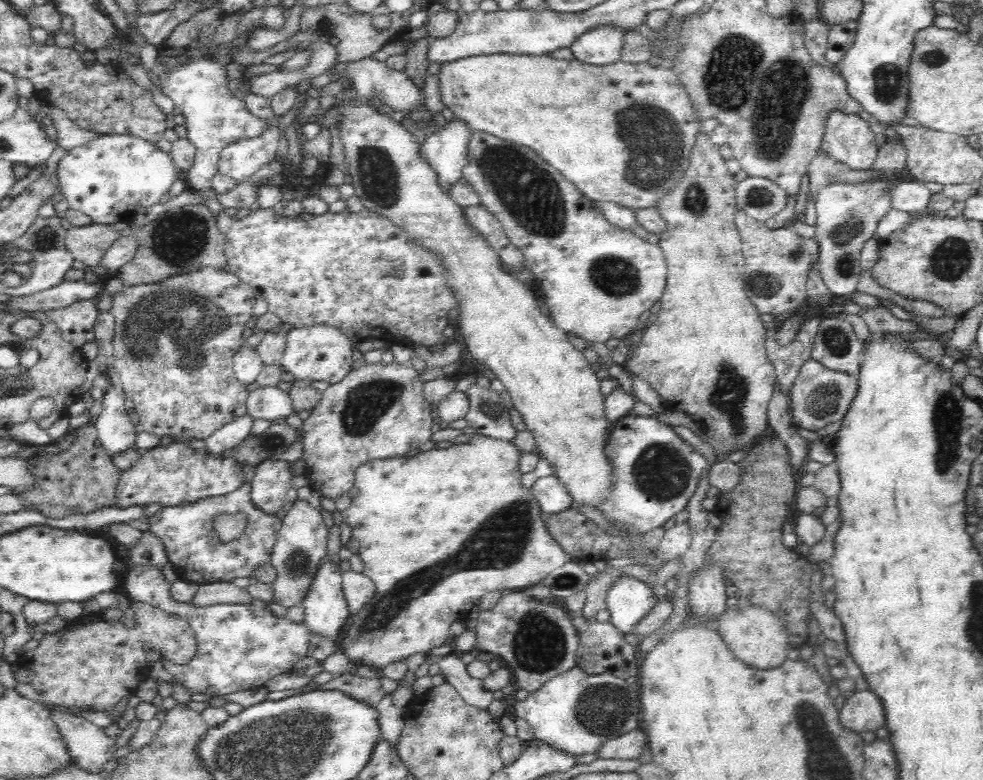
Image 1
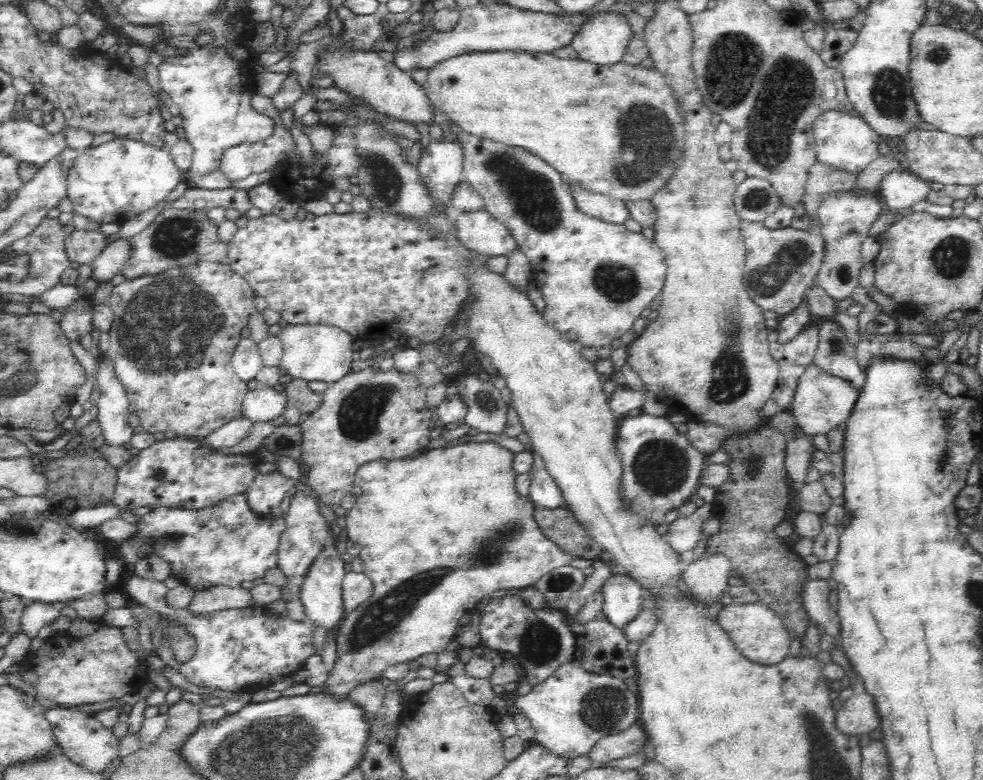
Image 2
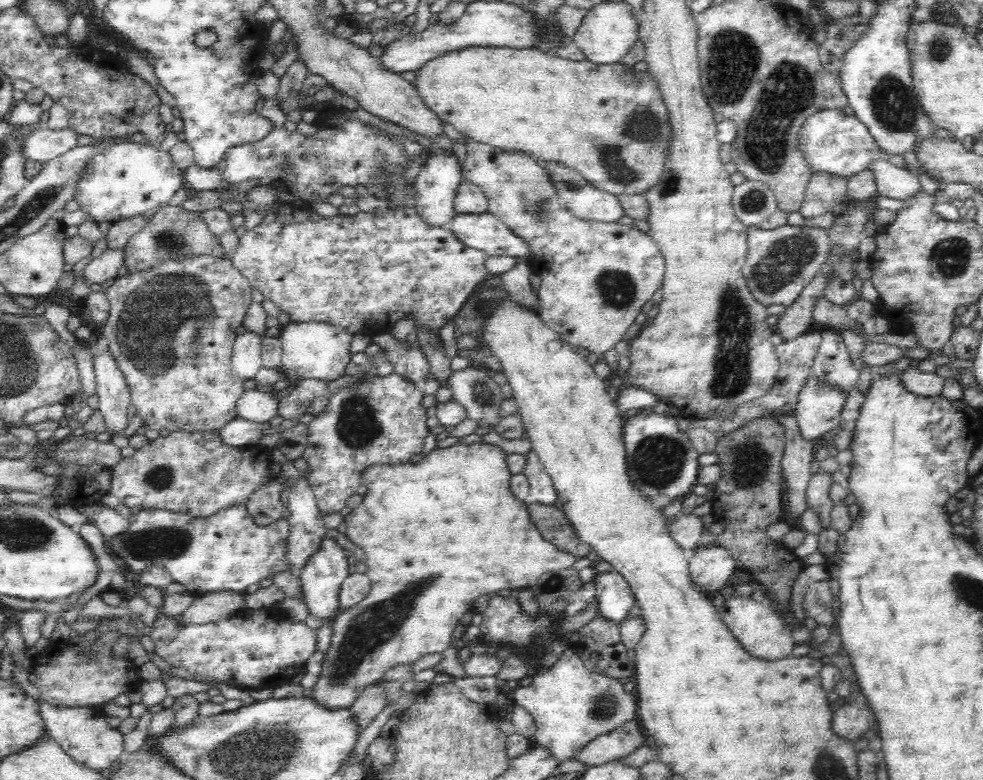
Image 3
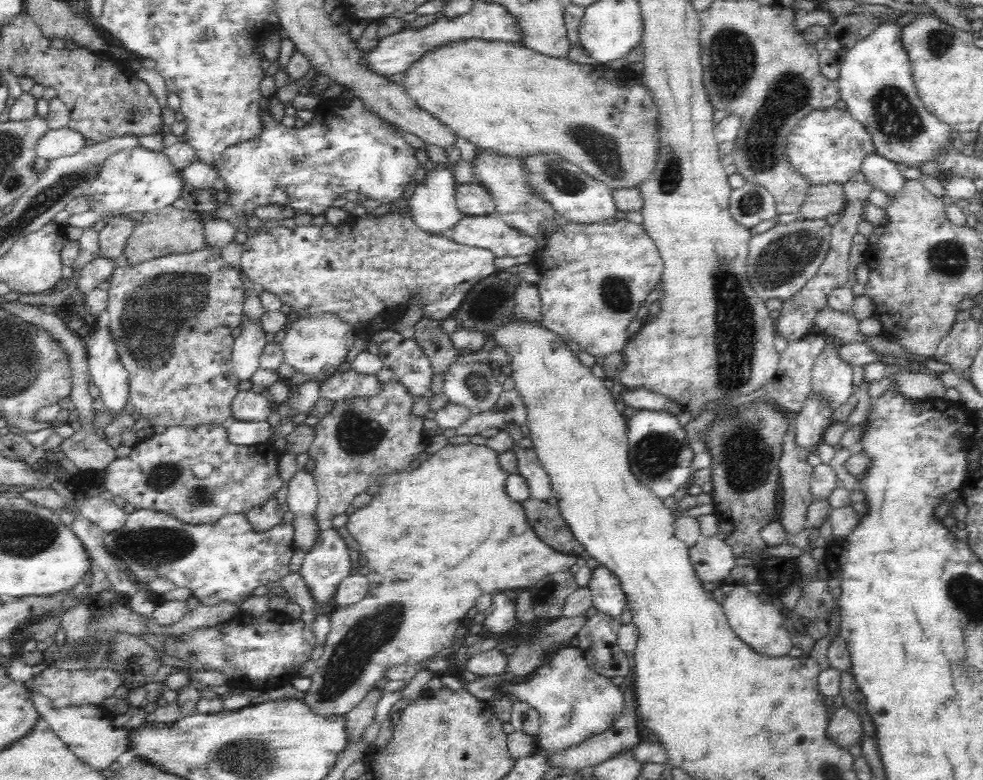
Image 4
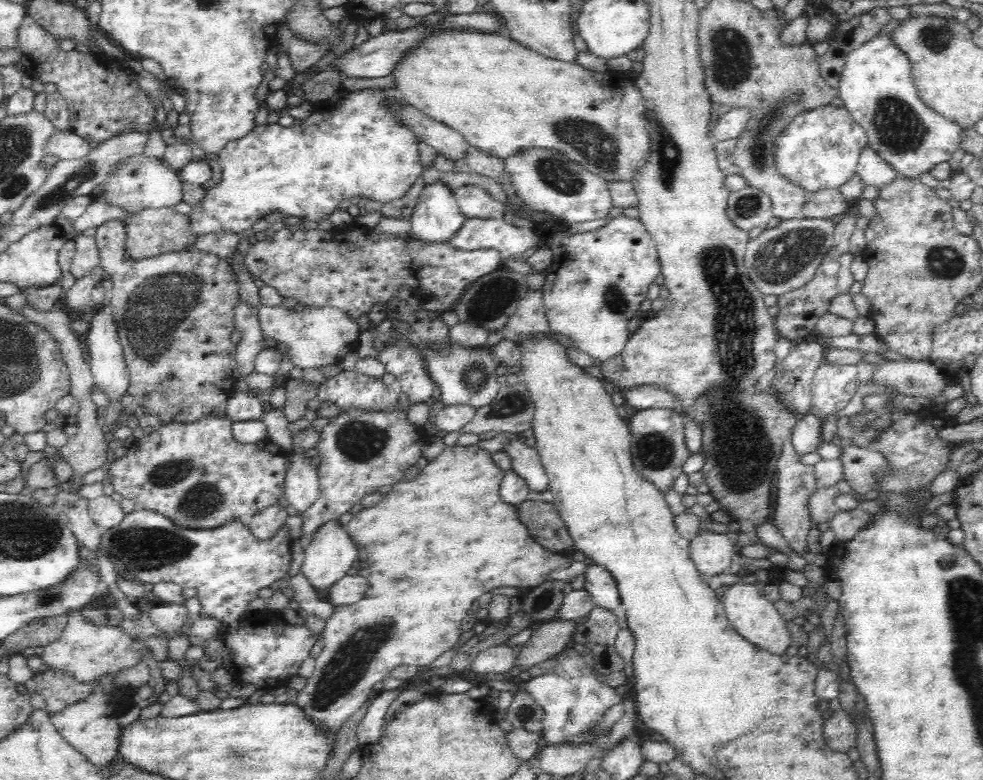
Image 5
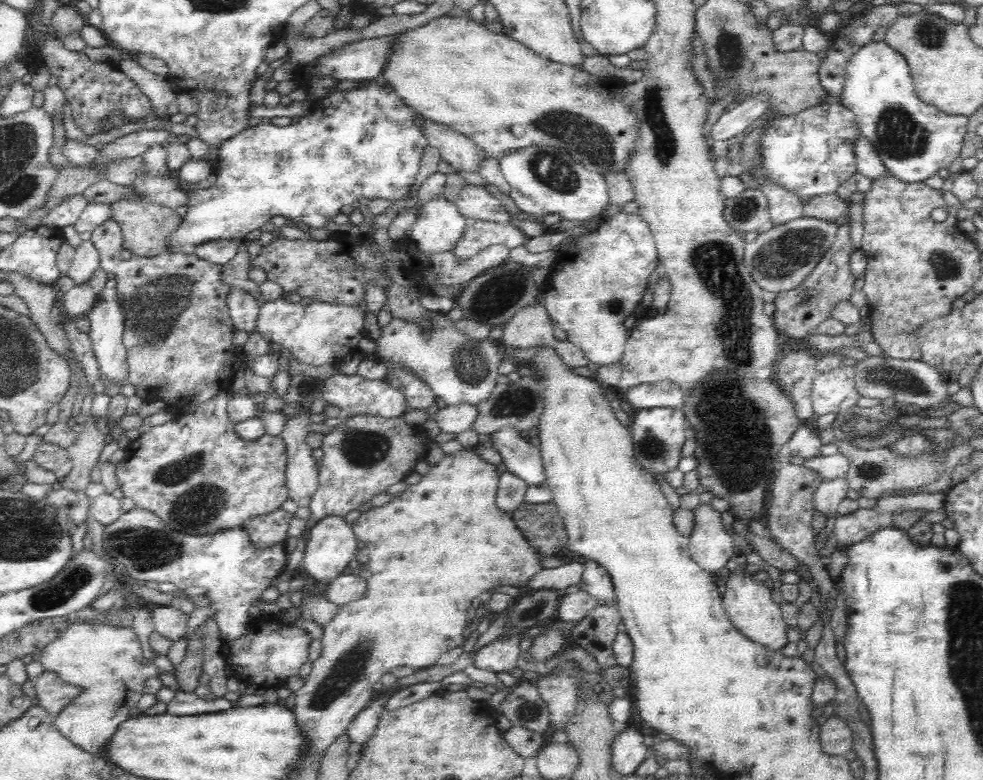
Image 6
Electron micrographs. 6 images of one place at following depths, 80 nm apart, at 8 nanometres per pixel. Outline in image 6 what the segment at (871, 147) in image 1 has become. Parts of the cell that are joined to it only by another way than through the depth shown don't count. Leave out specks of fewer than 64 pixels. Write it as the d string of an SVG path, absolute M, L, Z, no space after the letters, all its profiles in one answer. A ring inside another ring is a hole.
M839 100L824 102L792 116L778 117L761 136L761 151L765 156L763 172L767 174L767 178L799 194L804 201L814 196L836 192L843 182L857 172L855 146L858 137L862 136L860 127L855 122L854 113Z

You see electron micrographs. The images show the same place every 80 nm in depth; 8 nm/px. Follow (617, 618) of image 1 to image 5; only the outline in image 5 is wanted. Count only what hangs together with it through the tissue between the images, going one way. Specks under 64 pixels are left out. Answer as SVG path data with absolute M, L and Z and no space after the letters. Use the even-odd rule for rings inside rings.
M594 563L585 570L585 589L590 593L595 607L611 613L621 606L621 596L612 573Z

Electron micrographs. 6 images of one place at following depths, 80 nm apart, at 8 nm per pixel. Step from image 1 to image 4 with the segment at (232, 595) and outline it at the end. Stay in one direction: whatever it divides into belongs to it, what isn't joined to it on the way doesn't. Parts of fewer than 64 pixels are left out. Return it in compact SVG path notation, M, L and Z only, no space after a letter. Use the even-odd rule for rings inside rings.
M222 600L216 604L204 604L199 601L194 609L190 609L186 614L176 621L172 626L162 626L160 634L173 634L182 636L188 630L202 628L206 626L220 625L230 621L239 612L240 602L230 602Z

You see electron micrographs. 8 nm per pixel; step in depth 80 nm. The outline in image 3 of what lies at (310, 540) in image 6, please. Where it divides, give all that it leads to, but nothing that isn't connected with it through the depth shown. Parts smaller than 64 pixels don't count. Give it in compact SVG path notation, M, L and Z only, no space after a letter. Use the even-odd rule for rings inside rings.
M330 536L323 538L322 544L319 546L318 552L310 557L306 566L302 569L299 579L300 587L302 587L302 602L308 608L309 614L322 620L323 624L332 625L335 616L342 612L339 603L339 592L343 580L349 575L352 566L344 555L344 549L340 547Z

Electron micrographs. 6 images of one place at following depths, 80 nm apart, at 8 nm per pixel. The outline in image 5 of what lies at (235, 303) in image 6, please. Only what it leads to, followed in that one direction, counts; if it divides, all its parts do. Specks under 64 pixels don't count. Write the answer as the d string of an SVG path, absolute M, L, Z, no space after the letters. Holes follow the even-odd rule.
M241 300L235 310L235 328L241 332L234 356L234 376L237 380L255 372L256 360L267 346L257 311Z

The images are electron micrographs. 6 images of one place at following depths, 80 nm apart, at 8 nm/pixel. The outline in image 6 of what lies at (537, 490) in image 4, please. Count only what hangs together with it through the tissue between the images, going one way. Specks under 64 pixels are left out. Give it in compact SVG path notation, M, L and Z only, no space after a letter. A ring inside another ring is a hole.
M512 428L494 431L490 439L500 452L508 472L521 478L529 488L545 486L545 470L539 448L528 443L526 435Z

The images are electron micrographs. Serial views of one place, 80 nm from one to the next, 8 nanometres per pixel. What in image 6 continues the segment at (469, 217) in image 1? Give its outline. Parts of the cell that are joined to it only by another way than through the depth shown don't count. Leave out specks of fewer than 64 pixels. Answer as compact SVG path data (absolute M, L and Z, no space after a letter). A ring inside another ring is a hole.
M469 221L462 237L452 246L452 252L460 259L468 259L482 250L502 244L511 252L526 246L530 240L520 229L512 224L493 221Z

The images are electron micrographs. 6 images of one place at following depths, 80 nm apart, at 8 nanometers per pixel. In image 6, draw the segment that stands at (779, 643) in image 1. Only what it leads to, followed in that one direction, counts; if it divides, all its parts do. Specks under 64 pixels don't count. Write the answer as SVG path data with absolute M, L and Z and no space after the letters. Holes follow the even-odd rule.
M733 566L726 574L728 581L724 595L721 597L729 621L747 639L765 646L768 651L780 652L789 642L786 636L788 626L782 619L779 604L772 601L770 597L768 583L752 579L752 571L734 569Z

